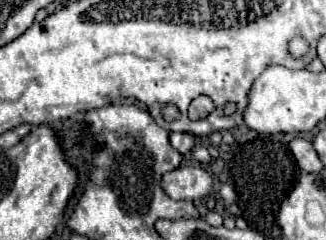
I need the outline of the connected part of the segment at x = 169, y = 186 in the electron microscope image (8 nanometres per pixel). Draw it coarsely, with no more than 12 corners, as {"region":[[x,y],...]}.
{"region":[[183,165],[163,177],[171,199],[203,199],[213,175]]}

